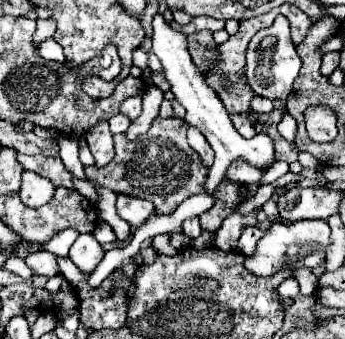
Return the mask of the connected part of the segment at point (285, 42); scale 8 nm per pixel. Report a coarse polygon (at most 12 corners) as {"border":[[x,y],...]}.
{"border":[[277,17],[247,47],[247,79],[287,101],[301,69],[291,27]]}

